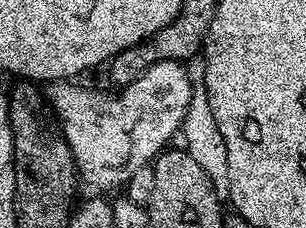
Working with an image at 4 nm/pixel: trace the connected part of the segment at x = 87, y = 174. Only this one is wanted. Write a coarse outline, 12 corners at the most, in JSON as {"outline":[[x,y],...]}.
{"outline":[[155,62],[118,96],[53,82],[47,104],[97,198],[181,131],[193,81]]}

